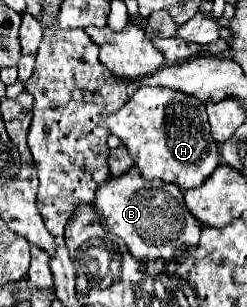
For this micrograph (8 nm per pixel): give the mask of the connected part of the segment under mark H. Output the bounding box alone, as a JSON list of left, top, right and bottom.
[108,87,220,189]

